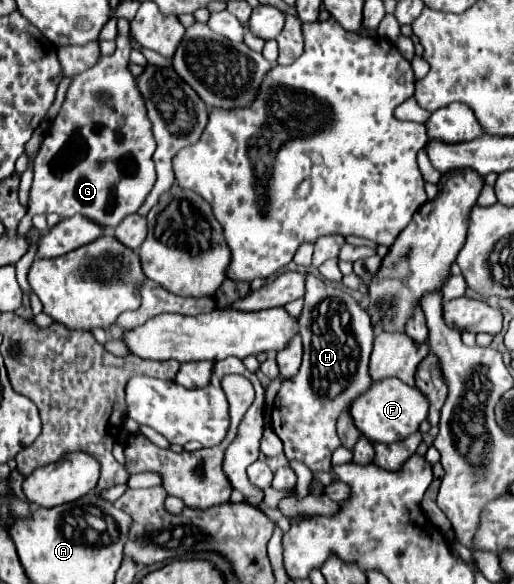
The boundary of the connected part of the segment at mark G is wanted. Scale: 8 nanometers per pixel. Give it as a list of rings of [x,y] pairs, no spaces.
[[[118,20],[118,30],[120,30],[120,34],[118,34],[118,38],[116,38],[116,46],[118,46],[116,52],[114,52],[112,56],[100,56],[100,60],[98,60],[90,70],[86,70],[86,72],[74,76],[74,80],[72,80],[72,84],[70,84],[70,88],[68,88],[68,92],[66,92],[66,100],[64,100],[64,104],[62,104],[62,108],[60,108],[60,114],[58,114],[56,120],[52,122],[52,126],[50,126],[46,138],[42,140],[40,150],[36,152],[36,158],[34,158],[34,180],[32,180],[32,188],[30,188],[30,210],[28,210],[32,216],[56,212],[60,218],[70,218],[70,216],[80,214],[80,216],[84,216],[84,218],[96,222],[98,226],[102,226],[102,228],[106,228],[106,230],[114,230],[126,214],[132,214],[132,212],[136,212],[136,210],[142,206],[142,202],[146,200],[146,196],[150,194],[150,190],[152,190],[152,186],[154,186],[154,182],[156,182],[156,170],[154,170],[154,162],[152,162],[152,154],[154,154],[154,150],[156,150],[156,142],[154,142],[154,136],[152,136],[152,124],[150,124],[148,114],[146,114],[144,96],[140,94],[138,82],[136,82],[136,78],[132,76],[132,72],[130,72],[130,68],[128,68],[128,66],[130,66],[128,56],[130,56],[130,50],[132,50],[132,48],[128,46],[130,22],[128,22],[128,20]]]

